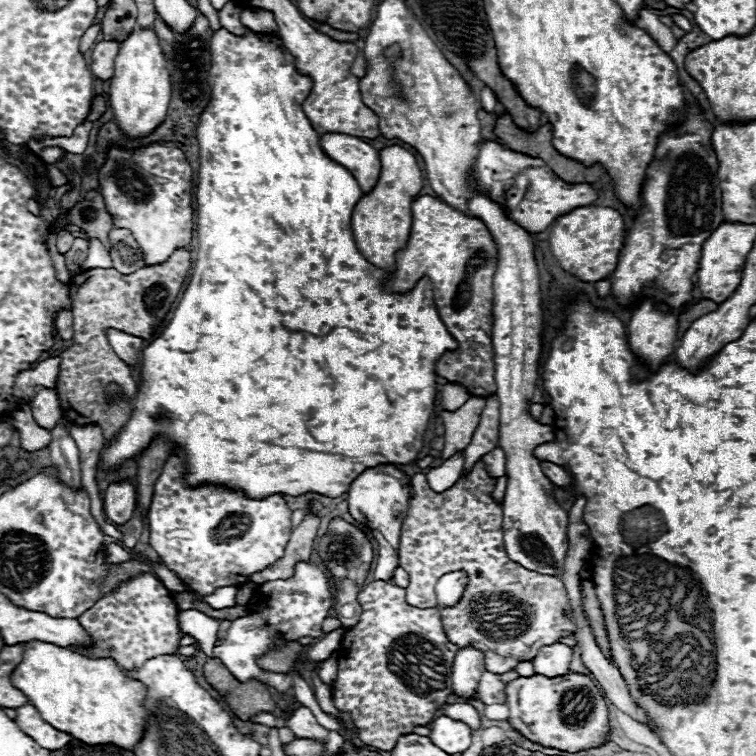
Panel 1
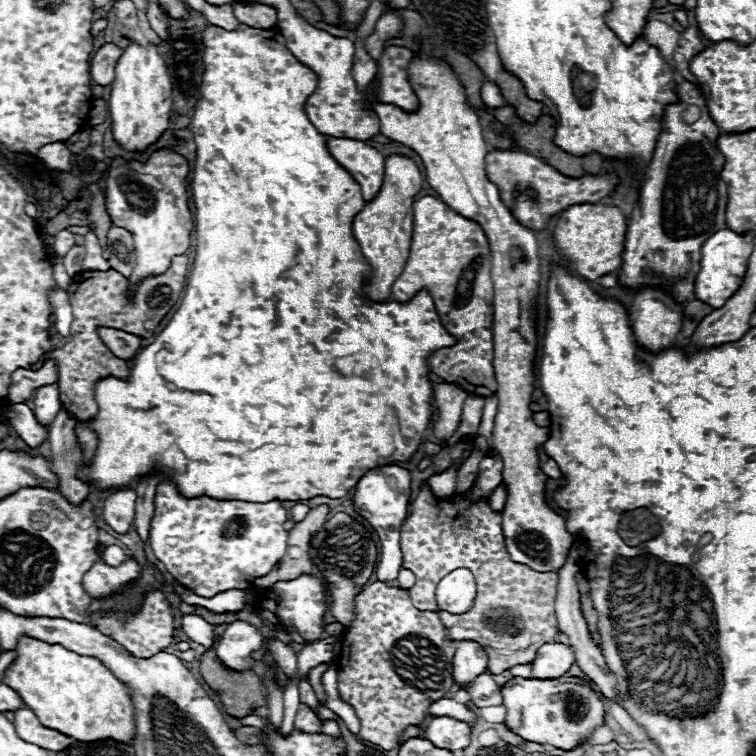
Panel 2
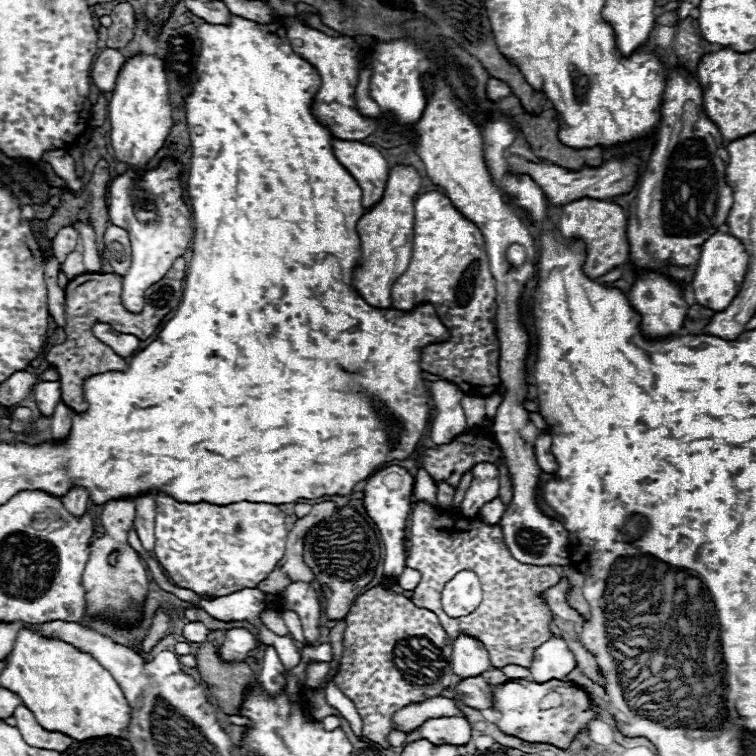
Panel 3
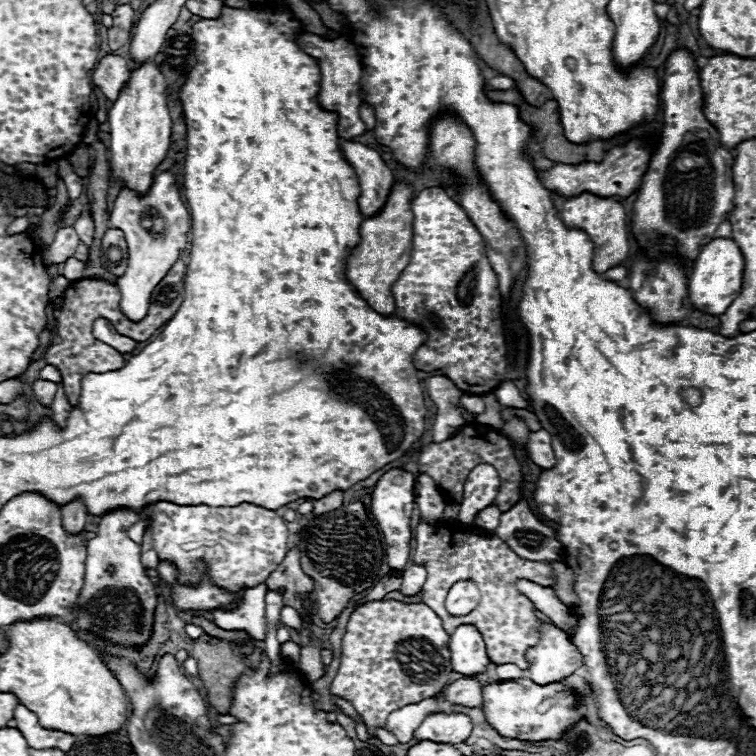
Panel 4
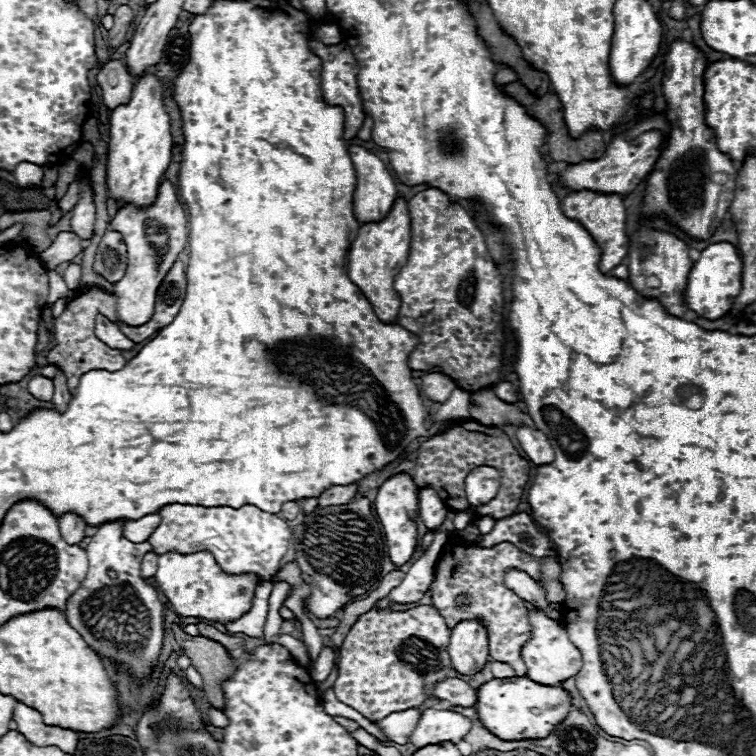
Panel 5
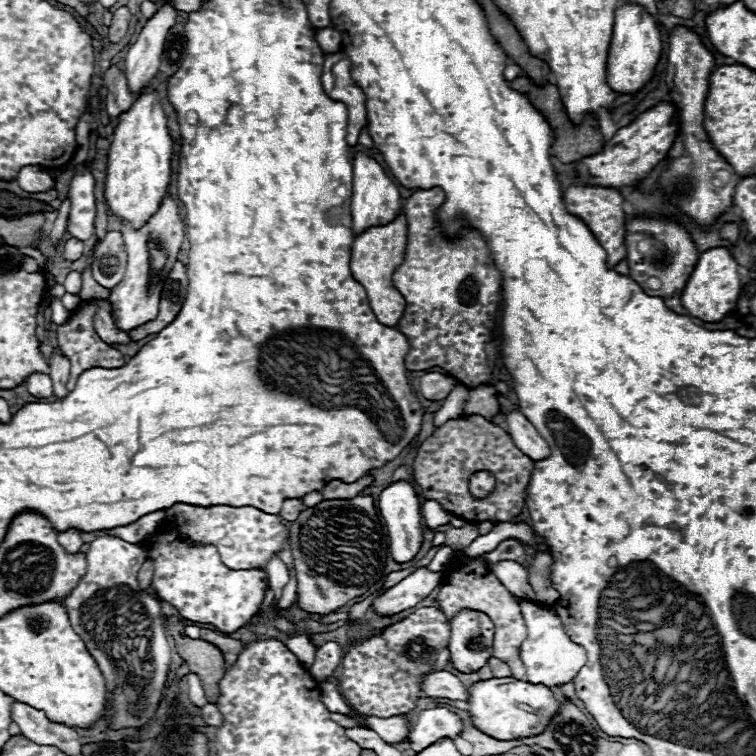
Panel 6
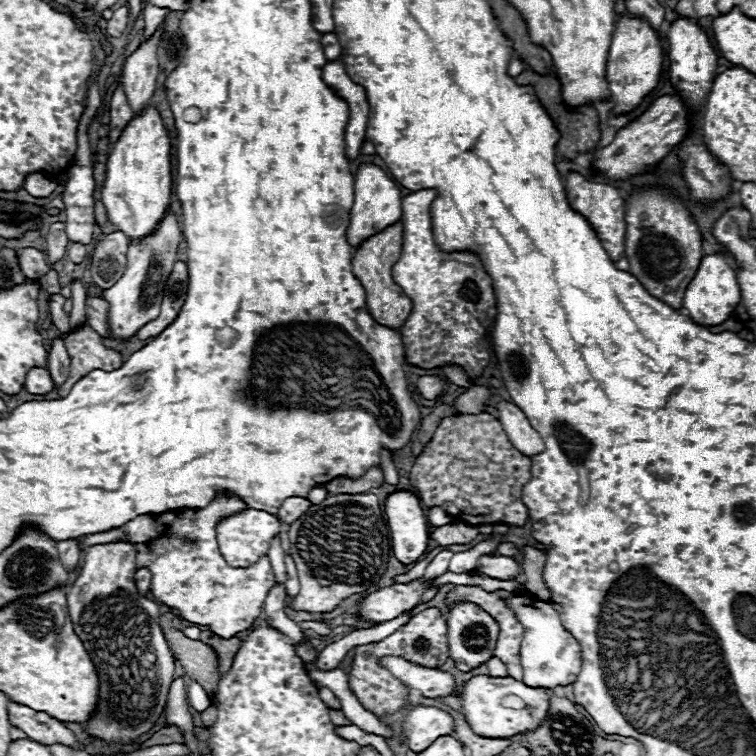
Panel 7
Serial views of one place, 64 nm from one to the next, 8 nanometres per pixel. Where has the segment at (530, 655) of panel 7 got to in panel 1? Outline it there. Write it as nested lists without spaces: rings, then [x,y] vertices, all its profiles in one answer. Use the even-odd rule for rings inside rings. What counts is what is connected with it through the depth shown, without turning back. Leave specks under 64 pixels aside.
[[[554,642],[550,646],[542,646],[532,662],[536,674],[554,678],[554,676],[564,676],[568,672],[570,660],[572,660],[572,648],[562,642]]]

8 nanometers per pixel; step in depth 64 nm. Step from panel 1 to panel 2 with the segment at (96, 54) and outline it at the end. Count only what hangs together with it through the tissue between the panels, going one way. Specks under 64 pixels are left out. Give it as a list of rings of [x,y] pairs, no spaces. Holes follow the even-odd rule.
[[[104,44],[102,48],[98,48],[98,52],[94,54],[92,62],[90,62],[90,74],[92,80],[100,86],[108,86],[114,82],[114,70],[116,70],[116,62],[122,56],[122,48],[114,46],[114,44]]]

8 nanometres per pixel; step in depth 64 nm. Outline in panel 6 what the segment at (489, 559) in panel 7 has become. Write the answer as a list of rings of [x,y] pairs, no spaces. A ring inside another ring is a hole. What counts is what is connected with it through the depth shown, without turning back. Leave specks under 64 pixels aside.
[[[502,560],[498,564],[494,564],[494,576],[498,576],[498,580],[502,580],[502,584],[516,596],[516,598],[524,598],[524,600],[536,600],[534,592],[528,584],[528,572],[522,564],[512,562],[512,560]]]

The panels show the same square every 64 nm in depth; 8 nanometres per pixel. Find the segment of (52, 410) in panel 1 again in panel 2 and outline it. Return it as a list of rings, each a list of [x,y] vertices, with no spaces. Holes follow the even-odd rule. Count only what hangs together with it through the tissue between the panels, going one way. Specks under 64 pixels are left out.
[[[48,384],[36,388],[34,394],[34,414],[40,424],[50,424],[54,416],[60,410],[60,396],[58,396],[58,384]]]

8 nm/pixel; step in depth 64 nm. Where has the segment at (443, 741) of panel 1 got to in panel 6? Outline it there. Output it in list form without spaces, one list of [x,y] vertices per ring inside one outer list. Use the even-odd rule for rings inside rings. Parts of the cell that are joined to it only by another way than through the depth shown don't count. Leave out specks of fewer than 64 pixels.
[[[446,708],[420,710],[416,714],[414,726],[410,728],[408,742],[412,744],[414,752],[420,752],[422,748],[428,748],[434,740],[456,738],[460,730],[462,730],[462,720],[454,712]]]

